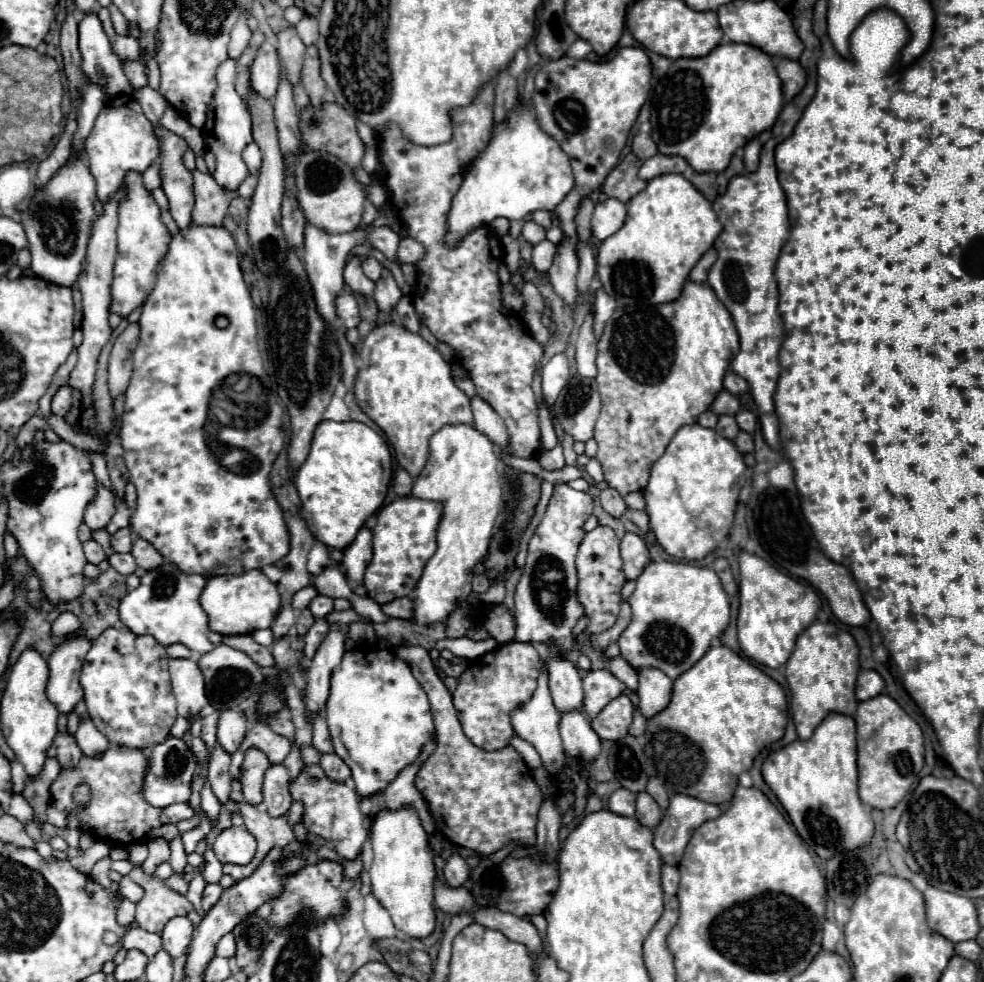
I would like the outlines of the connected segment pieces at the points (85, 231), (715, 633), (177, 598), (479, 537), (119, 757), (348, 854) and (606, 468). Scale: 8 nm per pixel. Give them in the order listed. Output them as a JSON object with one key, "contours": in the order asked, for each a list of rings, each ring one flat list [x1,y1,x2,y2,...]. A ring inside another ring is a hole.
{"contours":[[[81,156,77,162,65,164,45,188,35,192,29,204,29,212,33,214,23,216,23,228,31,250,31,270,37,276,59,286,73,286,77,282,95,218,95,198,95,180]],[[651,562,637,578,637,588,629,600,629,606,633,610,631,624,617,640,621,658,625,658,635,670,653,666,673,680,677,674,689,670,689,666,693,666,693,662,697,662,697,658,701,658,701,654,711,648,713,638,719,638,729,626,729,598,721,588,717,574,711,568,687,562]],[[167,562,161,566,147,570,141,576,139,588,127,592,127,596,121,600,119,614,121,622,133,632,133,634,149,634,159,644,171,646,175,642,185,644,191,650,197,650,199,654,205,654,213,650,213,644,209,642,209,628,207,628,207,614,203,612,199,604,201,590,205,588,207,578,201,574,185,574,177,570,177,566]],[[467,424,443,426,429,440,429,460,413,484,413,496,441,502,443,504,443,516,441,516,441,522,437,528,437,552,425,564,423,576,415,586,413,620,419,626,431,626,431,624,445,622,451,616,451,612,459,606,459,602,467,594,471,594,473,568,479,562,483,562,487,556,493,526,495,526,495,520,501,514,503,507,503,488,499,484,497,464,499,464,499,458,497,458,495,444,487,436,483,436,479,430,475,430,473,426,467,426]],[[113,744,101,756,81,756,77,766,63,768,49,788,51,804,61,812,73,812,73,788,79,784,89,784,91,802,85,810,77,812,79,824,93,830,97,840,115,848,127,848,135,842,145,842,151,830,163,826,163,808,149,806,149,802,141,798,141,782,145,782,145,770,149,770,149,748,127,748]],[[311,764,311,766,305,766,301,770,301,774,289,784,289,790,291,790,293,800,301,802,305,808,303,824,305,824,307,832,317,834,323,840,331,842,335,846,335,850,347,860,353,860,359,856,361,846,367,838,367,830,363,828,363,814,359,812,361,798,355,794,353,788,349,788,343,782,329,780,319,764],[311,778,317,778,317,784,311,784,309,782]],[[687,282,681,296,669,304,623,308,607,320,597,354,599,374,595,380,599,384,603,408,595,426,595,440,599,446,597,460,609,488,617,490,621,496,645,490,649,470,653,462,661,458,673,434,681,426,695,424,723,390,723,378,733,362,733,354,737,354,737,346,737,330,731,314,721,306,709,286,695,282]]]}

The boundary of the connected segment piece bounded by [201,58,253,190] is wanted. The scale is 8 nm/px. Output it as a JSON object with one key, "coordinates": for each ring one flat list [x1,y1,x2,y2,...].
{"coordinates":[[225,60,219,70,217,70,217,90,211,100,211,106,207,110,207,122,203,126,203,138,205,146,209,152,215,154,217,158,217,168,213,178,217,184,221,184,227,190,237,190,239,184,247,178,247,166,243,162,243,150,249,142,253,142,253,132,251,132,251,114,247,112,243,100,235,92,235,60]]}

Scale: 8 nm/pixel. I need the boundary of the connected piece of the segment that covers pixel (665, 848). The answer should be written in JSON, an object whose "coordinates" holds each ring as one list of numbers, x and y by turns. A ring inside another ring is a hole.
{"coordinates":[[677,794,671,798,665,818,655,828,653,846,657,848,665,864,677,866,677,862,681,860,681,854,685,852,689,838,693,836,693,830,697,830,701,822,707,822,719,816,721,816,719,806,701,802,691,796]]}

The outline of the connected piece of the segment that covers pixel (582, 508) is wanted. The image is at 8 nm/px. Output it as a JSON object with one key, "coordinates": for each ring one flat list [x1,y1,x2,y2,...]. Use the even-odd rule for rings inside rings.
{"coordinates":[[567,484,555,486,551,502,547,506,545,518,537,526,535,534,527,546,527,564,523,566,523,576,515,590,515,622,519,642,551,642,555,648,565,652,573,644,573,626,581,618,581,604,577,602,577,572,575,554,585,536,583,524,593,512,593,500,587,492,577,492],[549,590,559,596,559,604,553,616,539,604,539,592]]}

